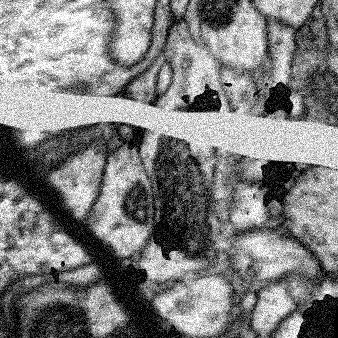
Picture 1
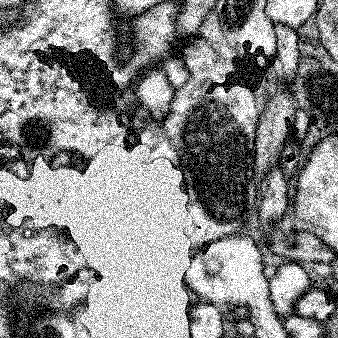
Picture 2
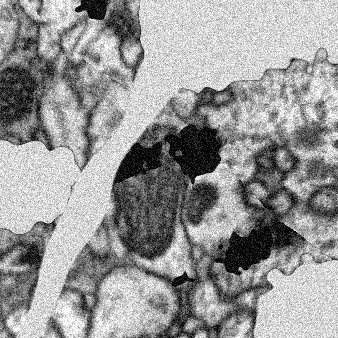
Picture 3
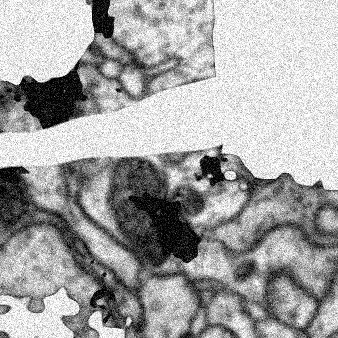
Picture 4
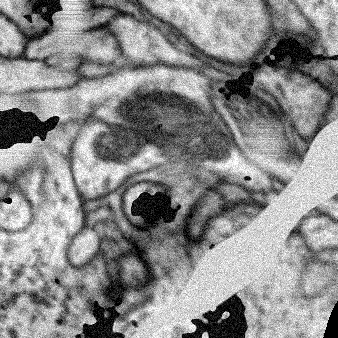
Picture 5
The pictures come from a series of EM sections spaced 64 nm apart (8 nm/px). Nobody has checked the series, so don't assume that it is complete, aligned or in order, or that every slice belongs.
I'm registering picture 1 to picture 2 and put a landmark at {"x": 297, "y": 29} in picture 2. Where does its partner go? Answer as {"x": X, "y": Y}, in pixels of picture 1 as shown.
{"x": 296, "y": 21}

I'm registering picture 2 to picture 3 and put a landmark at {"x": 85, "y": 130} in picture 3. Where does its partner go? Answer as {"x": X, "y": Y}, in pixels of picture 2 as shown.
{"x": 261, "y": 118}

